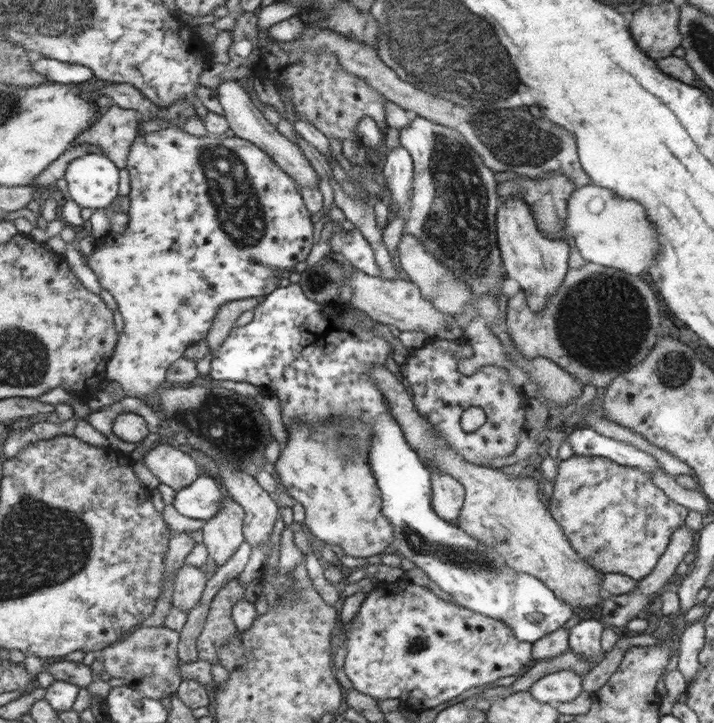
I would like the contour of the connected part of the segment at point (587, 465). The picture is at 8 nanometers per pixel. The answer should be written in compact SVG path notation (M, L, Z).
M571 455L559 462L551 499L547 501L549 512L552 512L578 555L602 574L624 574L636 581L647 576L659 562L660 556L667 550L672 532L683 525L688 511L669 500L665 493L652 483L648 473L600 456Z

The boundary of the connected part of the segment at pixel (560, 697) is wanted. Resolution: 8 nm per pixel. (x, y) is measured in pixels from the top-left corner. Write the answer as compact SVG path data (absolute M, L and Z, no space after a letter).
M571 669L560 670L542 676L527 691L535 700L555 706L559 702L571 702L581 692L581 680Z

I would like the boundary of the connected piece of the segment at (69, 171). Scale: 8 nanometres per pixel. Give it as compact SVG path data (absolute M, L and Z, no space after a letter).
M98 149L72 160L64 173L70 198L83 208L105 208L119 195L119 167Z

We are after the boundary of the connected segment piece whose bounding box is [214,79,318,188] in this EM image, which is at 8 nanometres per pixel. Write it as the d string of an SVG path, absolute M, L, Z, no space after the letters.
M225 79L214 88L219 104L226 121L228 122L229 134L239 137L257 145L263 149L299 186L317 187L317 175L311 168L308 160L303 156L300 148L281 135L272 124L269 124L249 99L249 95L239 85L237 80Z

